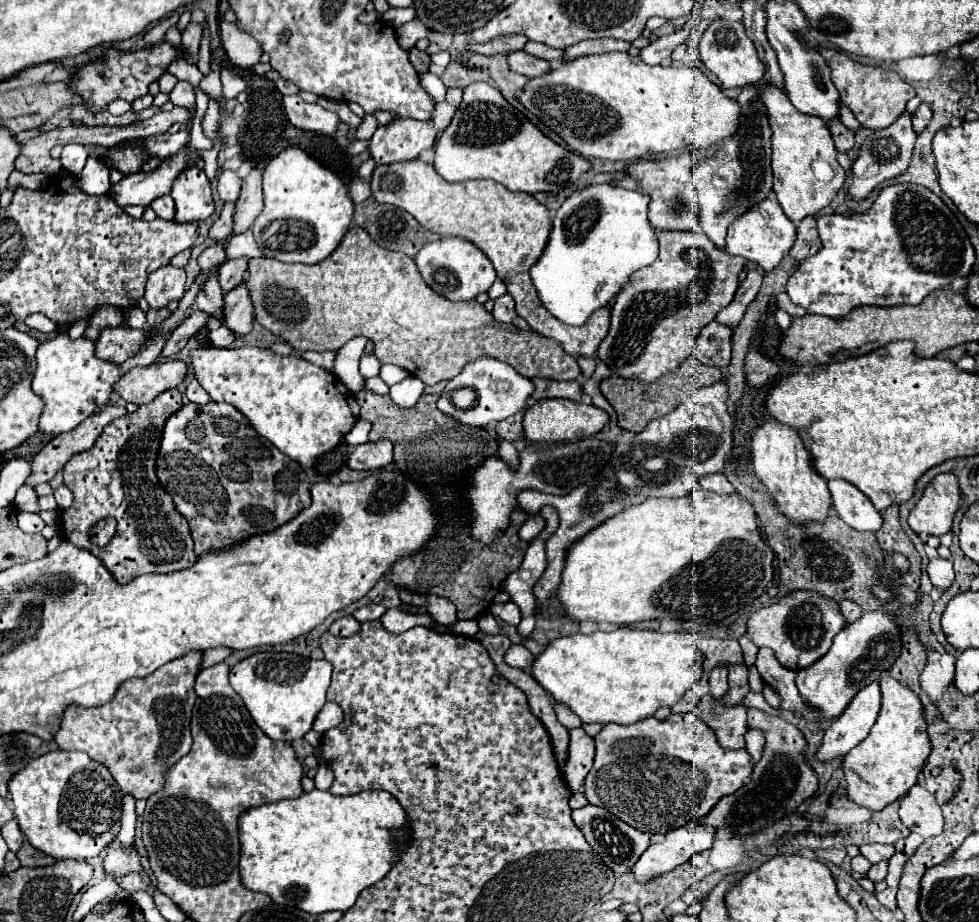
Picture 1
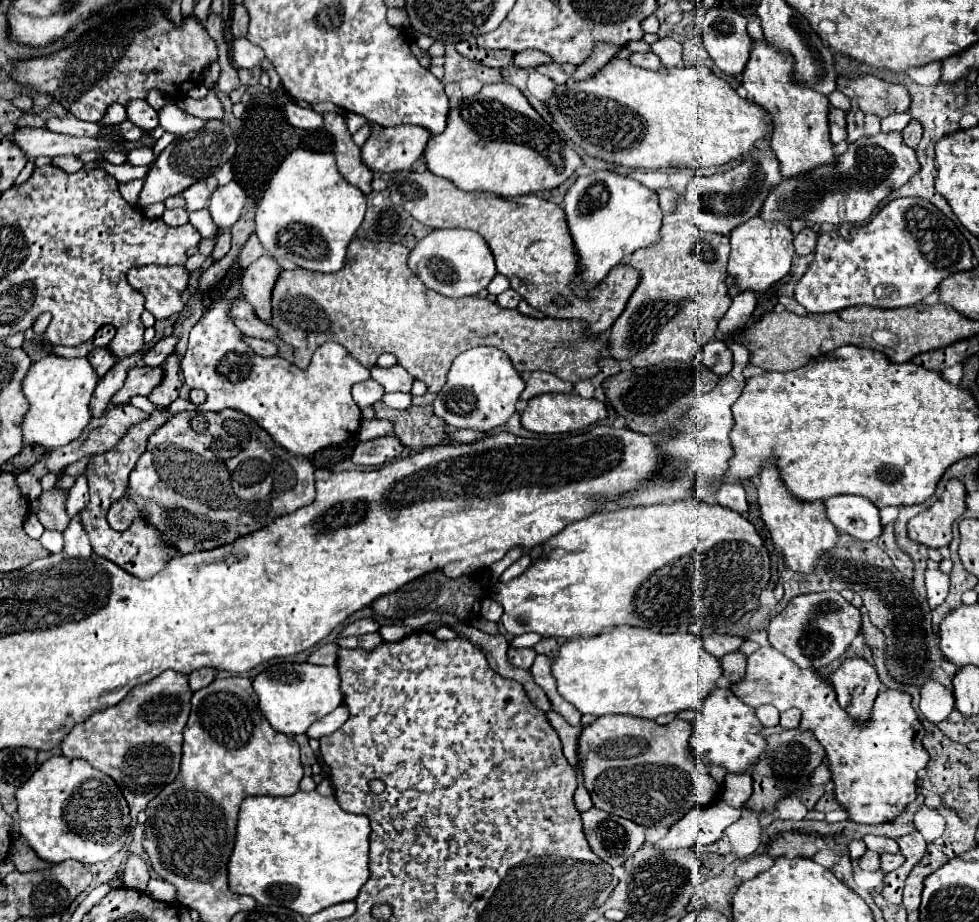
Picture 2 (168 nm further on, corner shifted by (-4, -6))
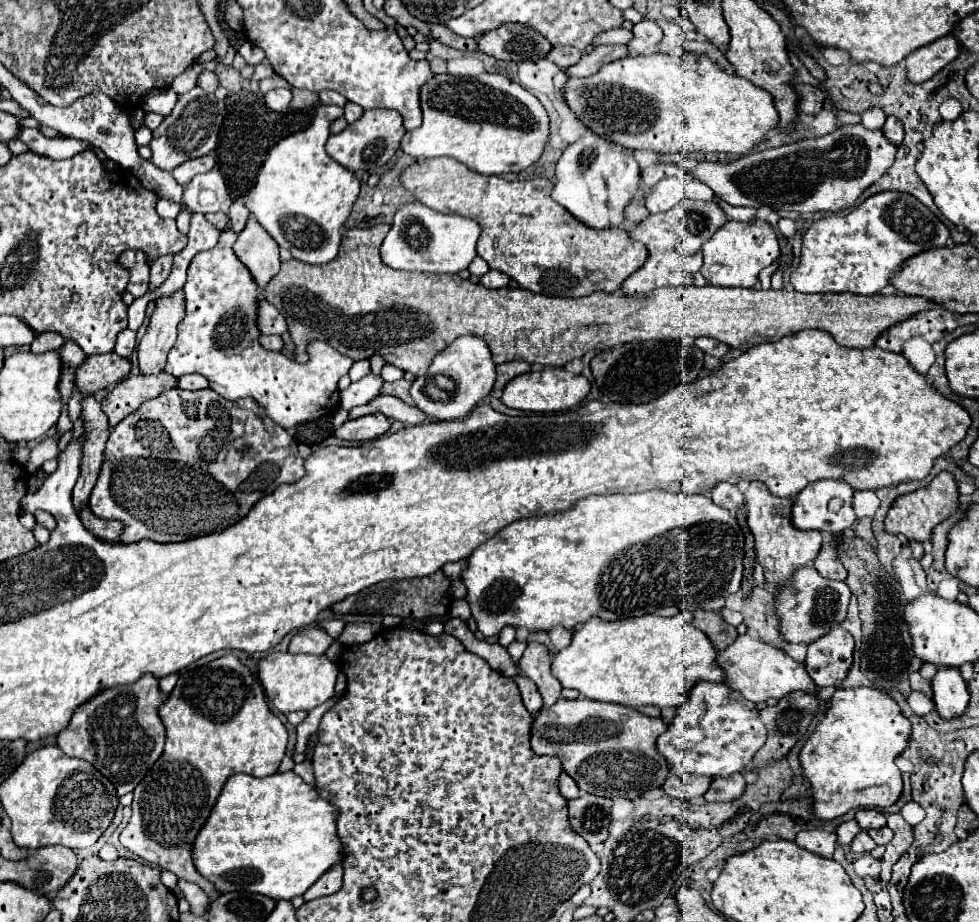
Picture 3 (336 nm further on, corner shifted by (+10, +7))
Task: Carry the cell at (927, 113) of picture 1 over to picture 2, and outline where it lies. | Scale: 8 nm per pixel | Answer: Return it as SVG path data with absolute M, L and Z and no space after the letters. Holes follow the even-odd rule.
M912 119L908 125L906 125L906 129L902 131L902 135L904 135L904 143L906 145L910 145L910 147L918 147L918 143L920 143L920 139L922 139L922 125L916 121L916 119Z

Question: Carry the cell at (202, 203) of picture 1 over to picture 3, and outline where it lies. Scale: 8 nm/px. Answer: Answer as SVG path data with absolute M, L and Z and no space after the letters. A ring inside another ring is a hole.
M206 154L206 156L200 156L200 158L194 158L194 160L186 160L182 162L180 166L174 168L174 178L178 184L186 186L196 174L202 174L202 172L208 172L212 170L214 166L214 154Z

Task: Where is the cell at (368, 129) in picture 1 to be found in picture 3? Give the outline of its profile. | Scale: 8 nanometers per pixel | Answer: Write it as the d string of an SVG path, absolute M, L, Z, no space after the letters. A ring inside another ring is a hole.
M346 102L346 106L344 106L344 118L346 118L346 122L358 120L362 114L364 114L364 108L362 106L358 106L354 102Z

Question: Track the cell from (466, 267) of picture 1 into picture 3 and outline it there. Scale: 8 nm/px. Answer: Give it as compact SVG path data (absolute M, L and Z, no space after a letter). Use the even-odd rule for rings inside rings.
M406 202L396 214L390 232L380 246L380 258L394 270L430 272L430 274L458 274L468 268L476 256L476 242L480 238L478 222L464 216L440 214L422 202Z

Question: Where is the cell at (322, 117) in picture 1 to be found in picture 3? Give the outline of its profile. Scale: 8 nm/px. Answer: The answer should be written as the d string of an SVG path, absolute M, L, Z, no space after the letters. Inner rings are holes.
M274 88L268 94L264 94L264 100L266 100L268 108L272 108L276 112L284 112L292 100L292 92L288 88Z

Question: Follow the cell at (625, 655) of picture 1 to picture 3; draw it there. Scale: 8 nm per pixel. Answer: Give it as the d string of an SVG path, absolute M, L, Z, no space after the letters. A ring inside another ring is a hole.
M682 610L676 616L664 618L658 614L646 614L640 618L602 622L600 618L590 618L580 626L568 648L558 652L552 660L552 674L562 682L562 688L574 688L584 698L622 704L630 708L638 706L658 706L658 708L678 708L694 684L700 680L726 682L726 674L716 662L716 648L710 638L692 624L690 612Z

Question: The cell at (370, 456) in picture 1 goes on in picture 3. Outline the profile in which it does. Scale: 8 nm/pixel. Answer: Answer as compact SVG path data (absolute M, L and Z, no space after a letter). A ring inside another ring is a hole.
M366 414L356 420L346 420L336 428L336 436L350 442L366 442L386 434L390 428L390 420L384 414Z

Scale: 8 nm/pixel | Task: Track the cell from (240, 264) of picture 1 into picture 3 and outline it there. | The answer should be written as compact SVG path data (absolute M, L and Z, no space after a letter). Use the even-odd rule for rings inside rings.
M234 200L228 208L228 218L230 218L230 224L234 228L234 232L242 232L246 220L248 220L248 208L244 206L242 200Z

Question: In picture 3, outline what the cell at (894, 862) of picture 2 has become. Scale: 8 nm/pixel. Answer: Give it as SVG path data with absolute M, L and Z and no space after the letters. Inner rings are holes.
M888 826L878 828L878 830L870 830L868 834L872 836L872 840L874 840L878 846L886 846L886 844L890 842L890 838L892 838L892 830L890 830Z

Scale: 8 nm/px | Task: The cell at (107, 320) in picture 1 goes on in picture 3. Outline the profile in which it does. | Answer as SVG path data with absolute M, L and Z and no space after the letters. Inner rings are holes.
M42 332L34 338L30 350L34 354L42 354L42 352L50 352L50 350L58 350L64 346L64 338L60 334L54 334L54 332Z

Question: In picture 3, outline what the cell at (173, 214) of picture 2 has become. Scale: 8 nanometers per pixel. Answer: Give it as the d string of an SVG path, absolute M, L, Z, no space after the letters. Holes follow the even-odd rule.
M158 200L158 206L156 206L160 218L176 218L182 210L182 206L178 202L170 202L170 200Z

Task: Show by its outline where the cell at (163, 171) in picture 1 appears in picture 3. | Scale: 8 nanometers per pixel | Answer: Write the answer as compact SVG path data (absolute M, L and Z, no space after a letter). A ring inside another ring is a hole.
M198 86L192 88L186 94L178 96L178 102L170 116L162 120L162 124L152 132L152 164L156 164L162 170L174 170L178 164L200 158L214 150L216 138L224 120L224 102L218 100L212 92L200 90Z

